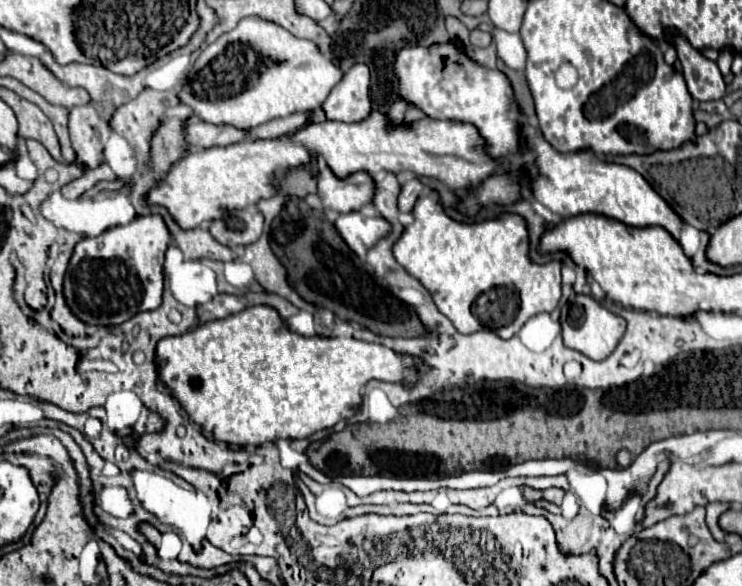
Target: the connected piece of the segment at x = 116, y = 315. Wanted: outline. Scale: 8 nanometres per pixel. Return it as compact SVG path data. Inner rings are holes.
M162 215L136 217L130 225L108 229L98 237L84 237L70 259L64 277L66 303L88 325L120 325L138 311L156 309L164 291L164 255L170 231Z

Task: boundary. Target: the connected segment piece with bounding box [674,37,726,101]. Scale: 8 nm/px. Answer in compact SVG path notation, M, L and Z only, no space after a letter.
M676 37L674 47L684 69L684 79L690 95L696 101L716 101L726 95L726 83L714 61L706 59L698 49L694 49L686 39Z

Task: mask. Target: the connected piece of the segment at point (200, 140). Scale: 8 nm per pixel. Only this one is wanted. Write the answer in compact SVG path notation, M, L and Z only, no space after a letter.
M190 117L186 123L186 139L192 147L232 145L244 141L244 137L248 137L248 131L234 129L232 125L210 125L196 117Z

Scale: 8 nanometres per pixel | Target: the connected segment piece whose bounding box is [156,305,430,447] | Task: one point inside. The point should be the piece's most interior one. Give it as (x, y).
(247, 379)

